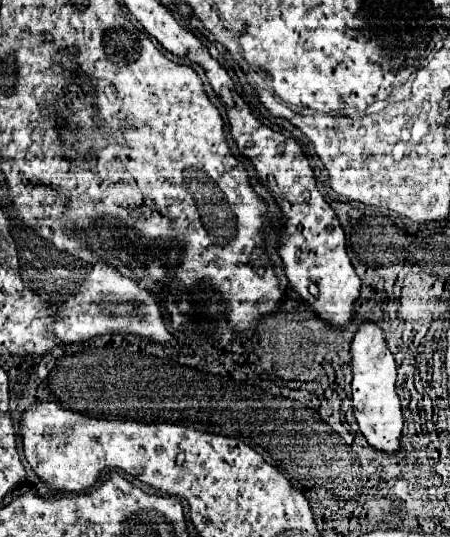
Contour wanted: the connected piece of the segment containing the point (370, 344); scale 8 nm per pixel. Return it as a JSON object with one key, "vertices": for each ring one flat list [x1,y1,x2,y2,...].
{"vertices":[[361,324,353,344,351,344,351,356,353,356,353,410,355,420,359,420,359,430,365,436,365,440,385,454,397,454,399,452,399,440,403,430,403,414,399,406,399,396,395,392,395,360,389,352,383,332,377,324]]}

